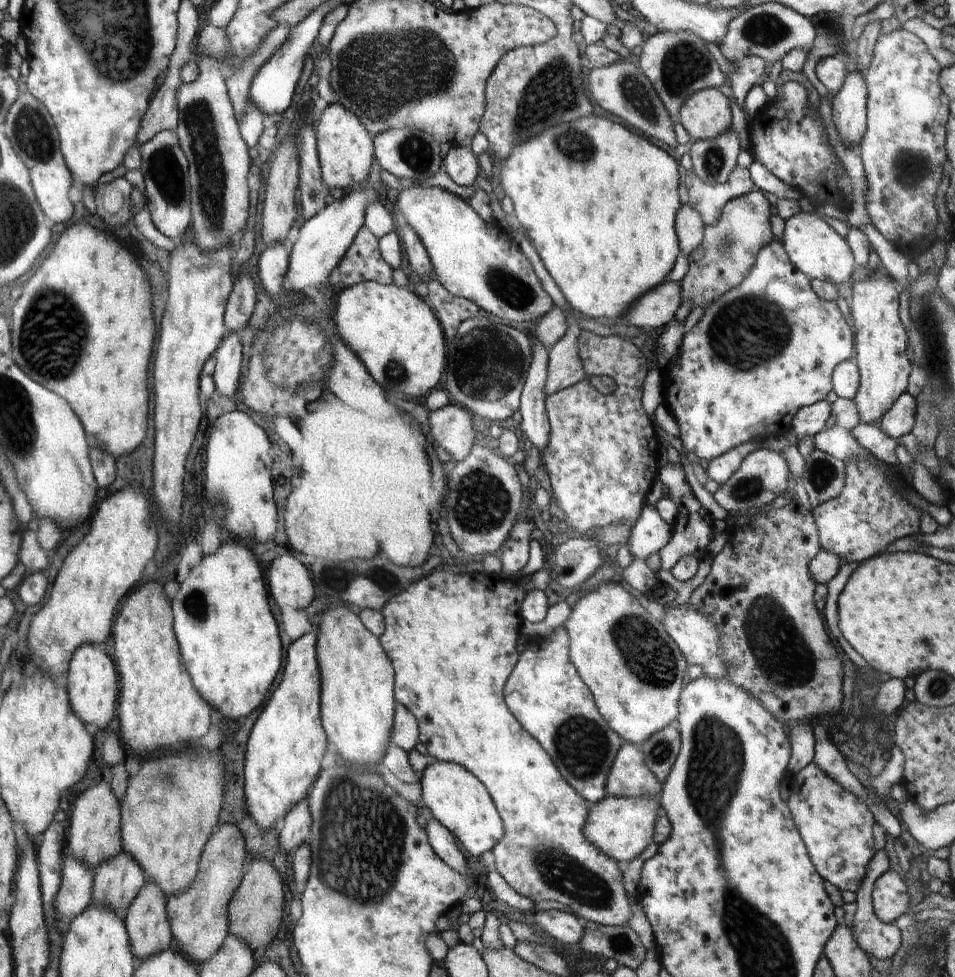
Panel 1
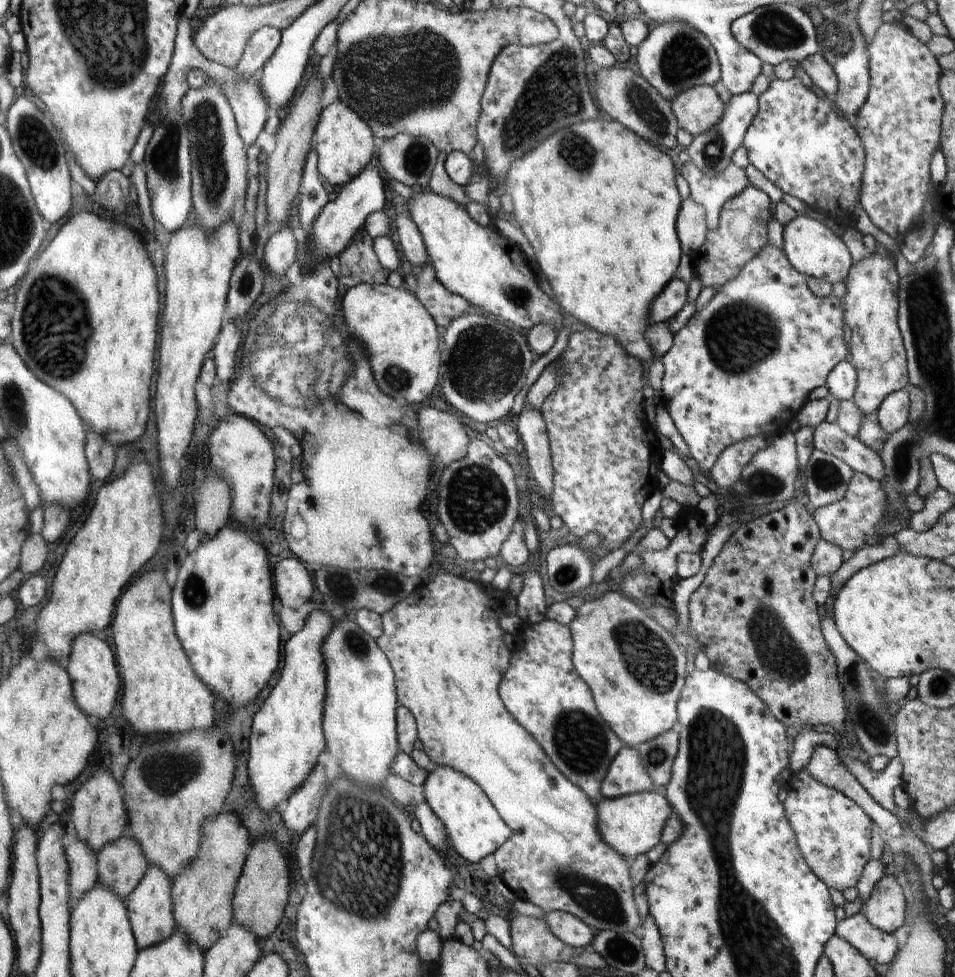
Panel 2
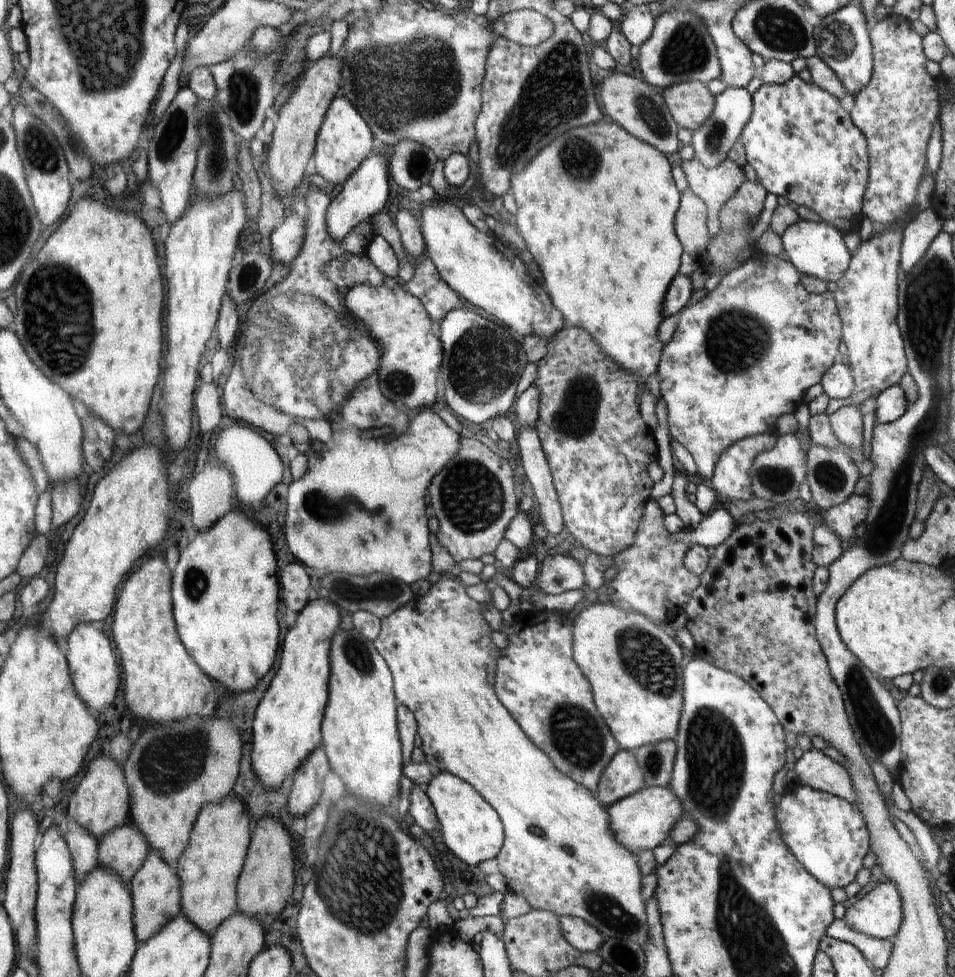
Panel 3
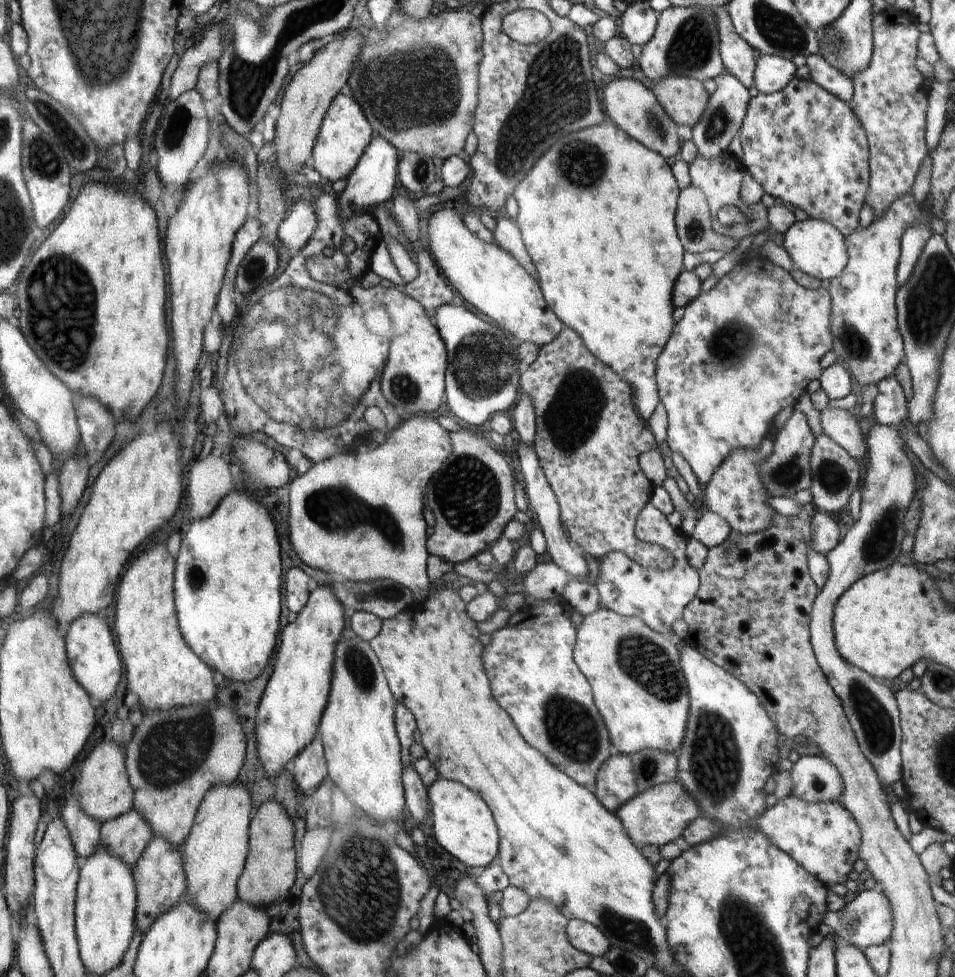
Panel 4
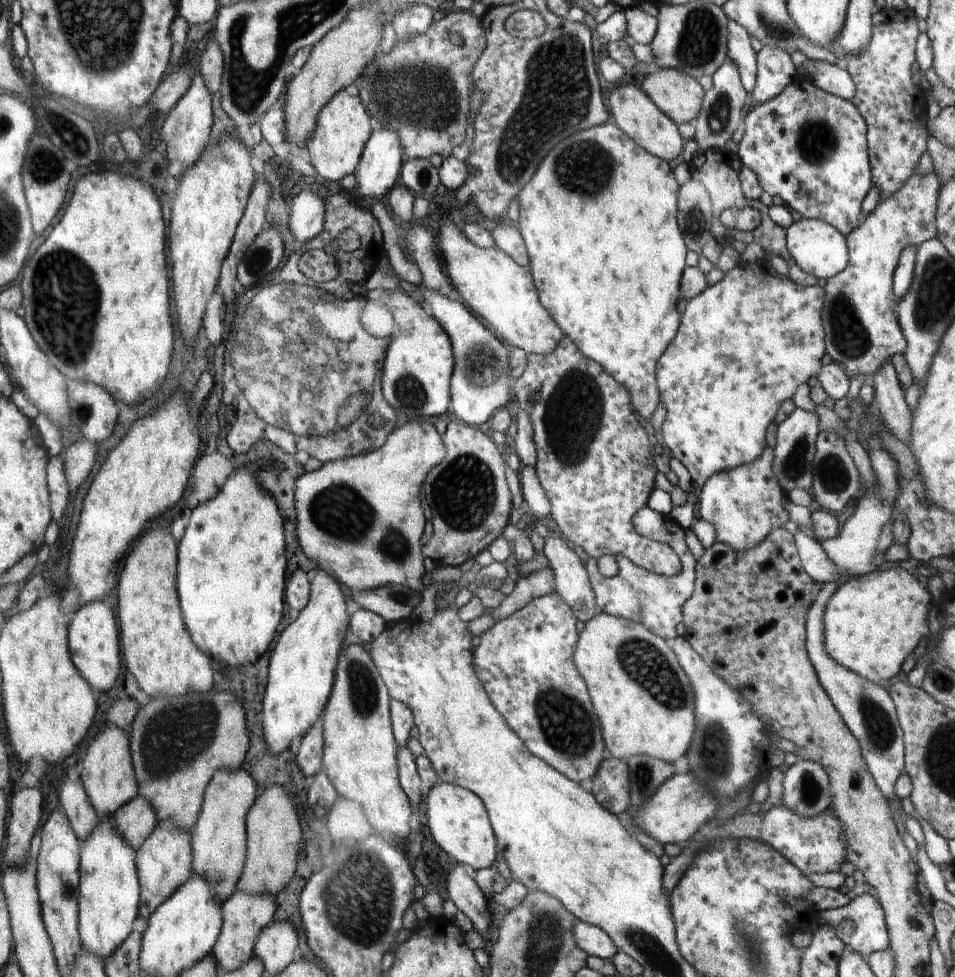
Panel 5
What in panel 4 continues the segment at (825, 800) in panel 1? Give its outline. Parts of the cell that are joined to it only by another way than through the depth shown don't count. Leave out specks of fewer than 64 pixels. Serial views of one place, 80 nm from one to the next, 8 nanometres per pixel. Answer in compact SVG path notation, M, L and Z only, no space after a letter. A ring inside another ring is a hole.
M790 793L778 799L773 807L766 809L758 821L753 821L753 825L828 888L831 884L846 882L848 874L853 871L852 865L859 858L859 824L839 801L813 803Z

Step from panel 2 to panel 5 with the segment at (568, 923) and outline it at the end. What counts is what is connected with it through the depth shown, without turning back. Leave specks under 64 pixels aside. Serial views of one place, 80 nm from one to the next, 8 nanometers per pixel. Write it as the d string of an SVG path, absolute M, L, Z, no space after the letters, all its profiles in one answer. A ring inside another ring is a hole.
M576 919L573 935L578 945L587 955L610 959L618 951L612 939L598 926Z

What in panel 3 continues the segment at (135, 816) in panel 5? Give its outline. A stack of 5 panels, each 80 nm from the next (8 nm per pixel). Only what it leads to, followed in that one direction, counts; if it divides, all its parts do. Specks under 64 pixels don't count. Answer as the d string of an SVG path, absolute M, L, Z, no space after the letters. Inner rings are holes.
M126 822L98 840L98 854L99 864L116 872L129 888L150 854L150 844L134 822Z

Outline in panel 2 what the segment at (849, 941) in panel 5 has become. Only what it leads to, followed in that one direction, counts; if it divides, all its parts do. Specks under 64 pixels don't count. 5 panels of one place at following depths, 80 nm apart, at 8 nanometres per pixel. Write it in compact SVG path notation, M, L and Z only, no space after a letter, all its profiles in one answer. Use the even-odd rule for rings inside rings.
M894 875L882 877L872 889L870 898L862 905L861 911L869 923L884 932L894 932L909 916L909 905Z

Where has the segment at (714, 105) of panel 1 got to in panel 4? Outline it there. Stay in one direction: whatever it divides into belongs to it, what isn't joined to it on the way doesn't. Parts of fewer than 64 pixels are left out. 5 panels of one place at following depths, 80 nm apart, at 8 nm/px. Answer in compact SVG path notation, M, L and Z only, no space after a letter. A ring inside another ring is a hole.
M673 76L660 79L652 92L679 126L693 126L707 107L709 94L699 80Z

